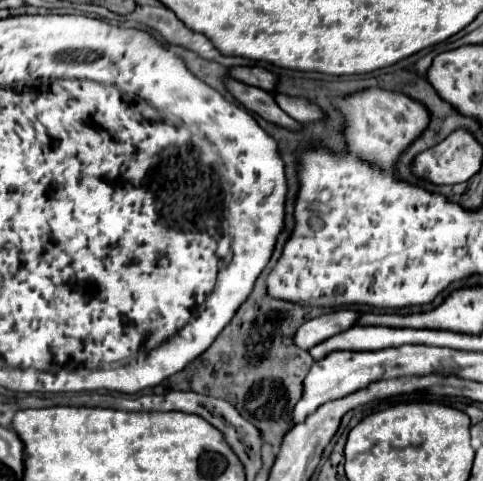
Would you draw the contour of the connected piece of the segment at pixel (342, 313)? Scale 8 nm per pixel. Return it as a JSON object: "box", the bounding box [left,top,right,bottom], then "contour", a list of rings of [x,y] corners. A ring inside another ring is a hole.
{"box":[295,310,361,350],"contour":[[[335,310],[329,314],[321,314],[317,318],[311,318],[297,330],[295,344],[303,346],[303,350],[309,350],[311,346],[323,342],[325,338],[331,338],[331,336],[355,326],[359,316],[361,316],[361,312],[357,312],[357,310]]]}

